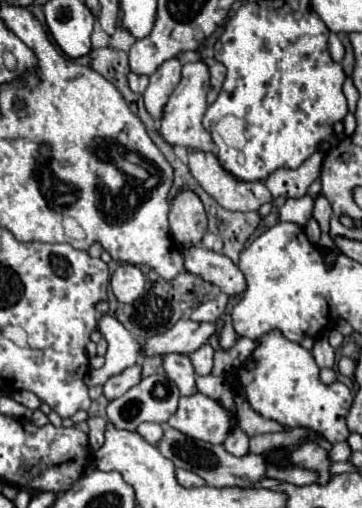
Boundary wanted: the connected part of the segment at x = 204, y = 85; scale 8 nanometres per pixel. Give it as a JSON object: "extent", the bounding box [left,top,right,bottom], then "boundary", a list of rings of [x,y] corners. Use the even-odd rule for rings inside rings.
{"extent":[159,52,215,152],"boundary":[[[199,52],[199,58],[195,62],[183,64],[181,82],[173,90],[173,94],[165,106],[165,114],[161,118],[161,130],[159,132],[169,144],[185,146],[191,150],[205,150],[205,152],[215,150],[215,144],[213,144],[209,132],[201,126],[201,118],[207,110],[207,102],[205,102],[207,90],[209,90],[209,66],[205,64],[205,58]]]}

